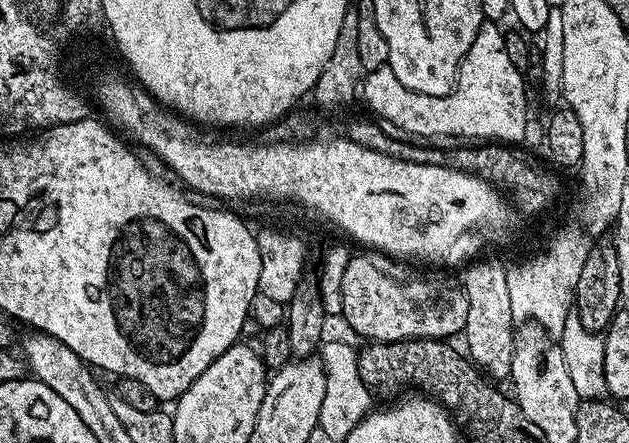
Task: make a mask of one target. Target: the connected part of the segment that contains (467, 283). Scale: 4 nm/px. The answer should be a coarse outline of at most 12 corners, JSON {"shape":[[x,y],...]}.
{"shape":[[477,258],[463,269],[462,340],[477,368],[512,375],[518,328],[508,269]]}

